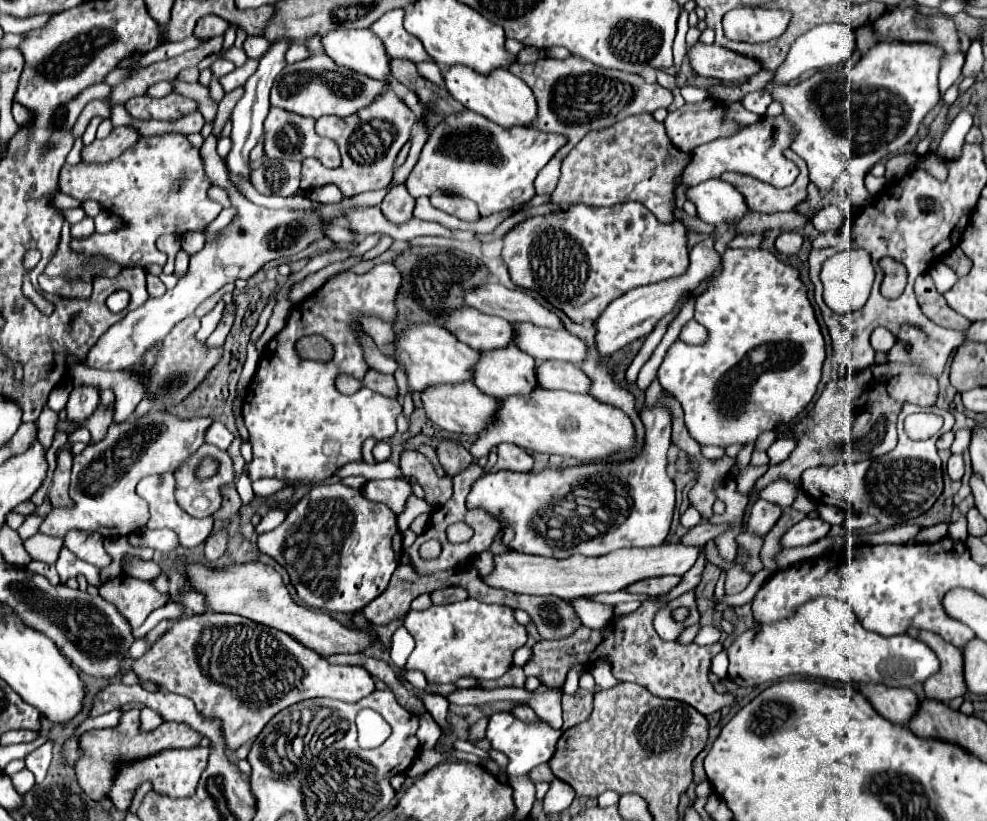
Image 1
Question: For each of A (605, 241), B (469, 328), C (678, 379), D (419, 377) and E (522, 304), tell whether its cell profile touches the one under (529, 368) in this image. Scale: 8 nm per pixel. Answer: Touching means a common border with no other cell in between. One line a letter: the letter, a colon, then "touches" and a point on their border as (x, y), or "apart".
A: apart
B: touches (498, 349)
C: apart
D: touches (476, 366)
E: apart

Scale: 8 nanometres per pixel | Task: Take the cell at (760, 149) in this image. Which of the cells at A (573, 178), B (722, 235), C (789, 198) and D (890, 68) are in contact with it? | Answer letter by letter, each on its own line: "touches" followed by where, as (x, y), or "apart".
A: touches (687, 166)
B: touches (703, 181)
C: touches (764, 180)
D: touches (791, 128)

